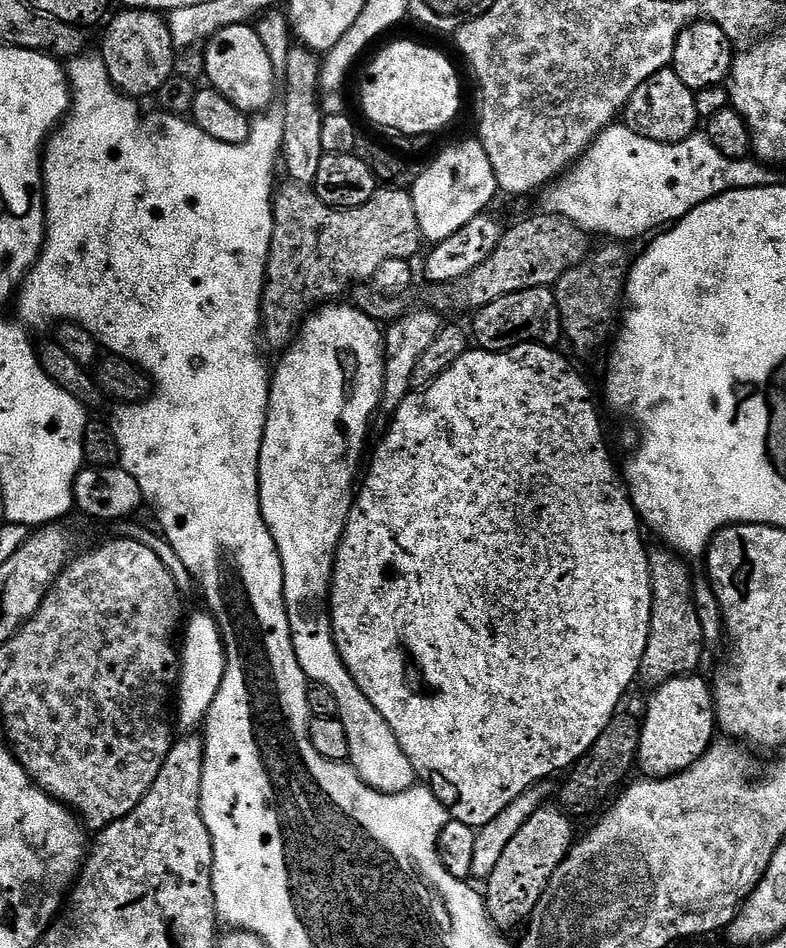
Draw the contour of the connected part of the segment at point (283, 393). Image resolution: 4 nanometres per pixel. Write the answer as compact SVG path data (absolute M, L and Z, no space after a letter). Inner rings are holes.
M344 304L341 308L328 308L332 306L324 306L319 310L321 312L316 312L312 317L305 319L303 321L302 327L298 333L298 339L283 353L284 356L280 360L280 365L277 368L274 368L274 379L271 381L272 385L272 393L270 394L270 398L268 399L268 421L266 422L266 430L259 437L260 441L258 441L258 447L260 449L260 505L262 506L262 518L266 522L266 526L270 530L270 534L274 538L274 542L276 543L276 549L278 550L278 554L280 555L280 561L282 562L282 566L284 567L284 601L286 602L286 610L288 611L288 617L290 618L290 630L292 631L292 641L294 642L294 650L298 654L298 662L302 666L302 670L308 675L309 681L325 684L330 690L334 690L334 698L338 698L338 710L340 711L339 720L344 723L346 726L346 736L348 741L350 742L350 764L351 767L355 768L358 775L365 780L366 783L370 785L374 790L378 790L379 792L385 792L387 796L393 796L394 794L398 794L399 792L405 792L407 788L413 787L417 783L418 777L416 771L414 770L414 766L410 762L410 758L406 753L402 750L402 746L398 742L398 738L394 734L394 730L390 730L390 726L386 722L386 718L382 718L382 714L378 711L378 709L374 706L374 702L370 702L370 698L366 696L362 689L356 685L356 680L352 677L350 670L344 664L344 660L341 658L339 652L336 651L336 631L332 629L332 605L330 603L332 599L332 573L336 570L336 552L340 548L340 540L344 536L344 530L348 526L348 519L350 518L350 514L352 513L354 507L354 501L358 495L358 477L362 472L362 465L366 460L366 452L364 456L364 447L368 444L368 427L372 424L372 415L376 412L376 407L379 409L381 407L382 401L384 399L384 362L386 359L386 332L383 327L377 321L373 320L369 313L365 312L363 307L356 306L356 308L351 308L350 305Z

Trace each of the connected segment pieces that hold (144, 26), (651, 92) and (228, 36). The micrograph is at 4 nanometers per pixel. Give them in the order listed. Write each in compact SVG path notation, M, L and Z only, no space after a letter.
M120 10L116 17L111 17L112 25L104 36L104 49L102 55L106 62L106 70L110 74L113 84L124 93L125 96L141 98L140 96L155 97L160 87L174 74L172 68L176 64L178 49L172 44L167 19L161 13L151 10Z
M671 67L655 72L649 80L642 82L638 90L634 90L628 99L628 105L622 113L623 123L634 134L642 134L642 138L650 138L663 144L677 144L690 138L697 131L696 123L700 120L700 108L696 105L697 93L678 78Z
M251 23L226 26L226 30L214 34L212 39L207 41L204 50L207 83L226 94L226 98L230 98L230 102L234 102L238 110L259 114L273 107L278 69L274 66L266 46L262 46L262 38Z

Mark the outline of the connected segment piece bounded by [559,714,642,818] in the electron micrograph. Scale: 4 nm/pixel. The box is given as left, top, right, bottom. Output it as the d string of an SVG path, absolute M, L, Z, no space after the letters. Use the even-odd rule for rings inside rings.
M617 714L612 717L596 745L582 759L577 760L571 769L572 777L565 782L564 789L560 792L559 803L565 812L576 818L592 816L612 795L615 797L621 791L622 785L629 779L627 776L631 774L632 768L634 772L638 764L641 727L642 720L639 715Z

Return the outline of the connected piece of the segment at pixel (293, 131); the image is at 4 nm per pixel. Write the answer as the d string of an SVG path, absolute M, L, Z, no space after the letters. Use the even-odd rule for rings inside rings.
M294 46L288 52L286 75L286 102L284 102L284 147L283 163L286 162L289 179L305 186L315 185L322 158L326 155L322 146L322 122L324 112L318 104L320 95L321 61L311 49Z

